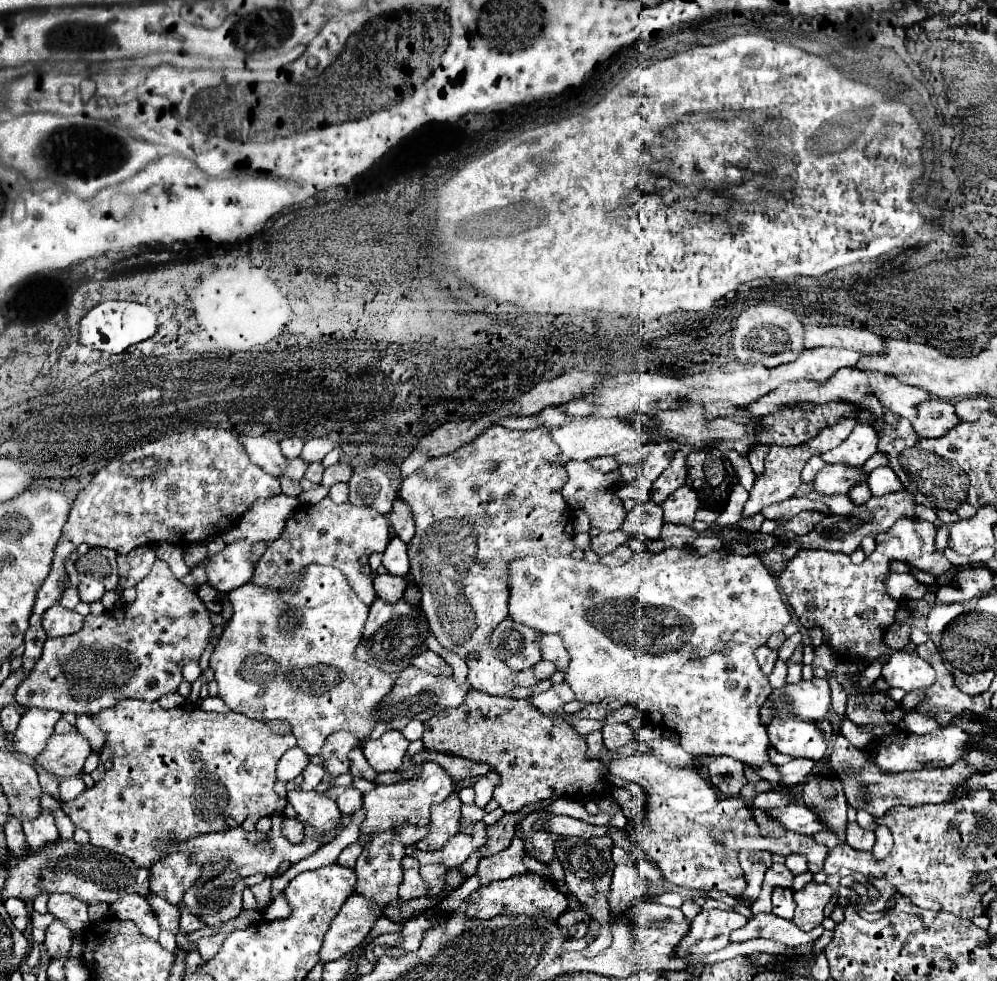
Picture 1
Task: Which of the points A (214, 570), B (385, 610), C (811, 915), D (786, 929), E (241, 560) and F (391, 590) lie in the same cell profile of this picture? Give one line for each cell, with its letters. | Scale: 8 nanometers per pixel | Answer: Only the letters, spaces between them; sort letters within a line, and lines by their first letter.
A E
B
C
D
F

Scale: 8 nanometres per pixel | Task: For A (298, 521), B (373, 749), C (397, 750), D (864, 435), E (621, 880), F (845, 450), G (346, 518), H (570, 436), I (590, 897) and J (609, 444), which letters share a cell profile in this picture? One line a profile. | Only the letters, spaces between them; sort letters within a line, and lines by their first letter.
A G
B C
D F
E
H J
I

